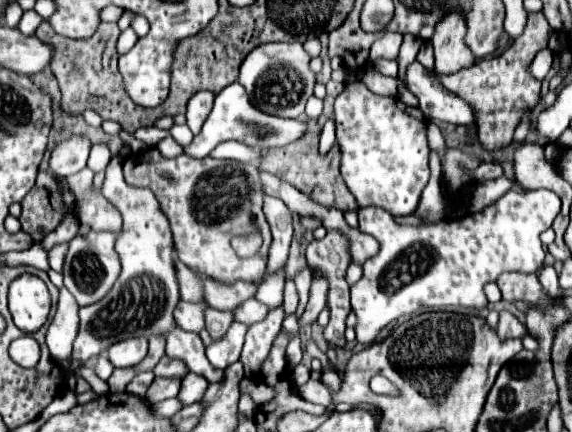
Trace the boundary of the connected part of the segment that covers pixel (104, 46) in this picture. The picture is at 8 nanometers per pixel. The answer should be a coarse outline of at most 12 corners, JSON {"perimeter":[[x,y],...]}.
{"perimeter":[[46,21],[36,37],[54,47],[62,111],[94,109],[126,133],[148,123],[124,93],[120,29],[64,39]]}

